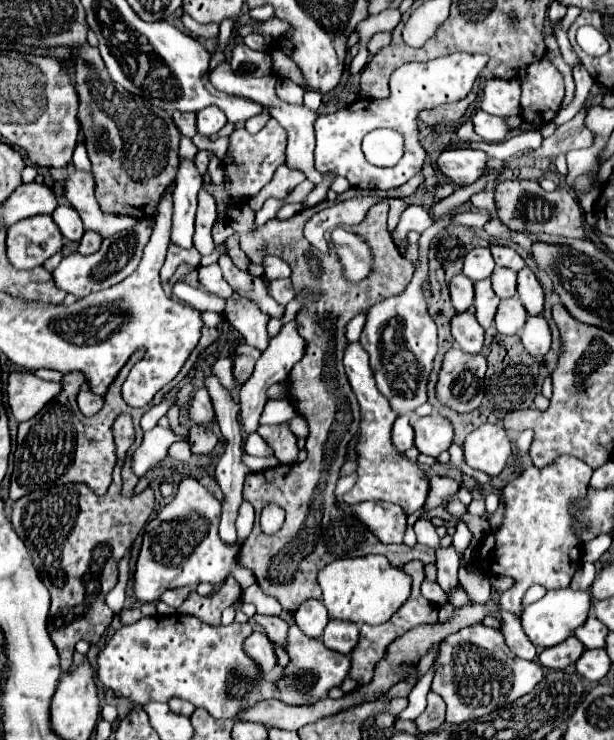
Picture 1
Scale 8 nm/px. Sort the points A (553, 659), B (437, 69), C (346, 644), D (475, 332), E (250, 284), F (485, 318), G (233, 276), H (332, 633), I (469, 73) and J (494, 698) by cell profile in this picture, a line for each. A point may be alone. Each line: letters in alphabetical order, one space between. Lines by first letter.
A
B I
C H
D
E G
F
J

